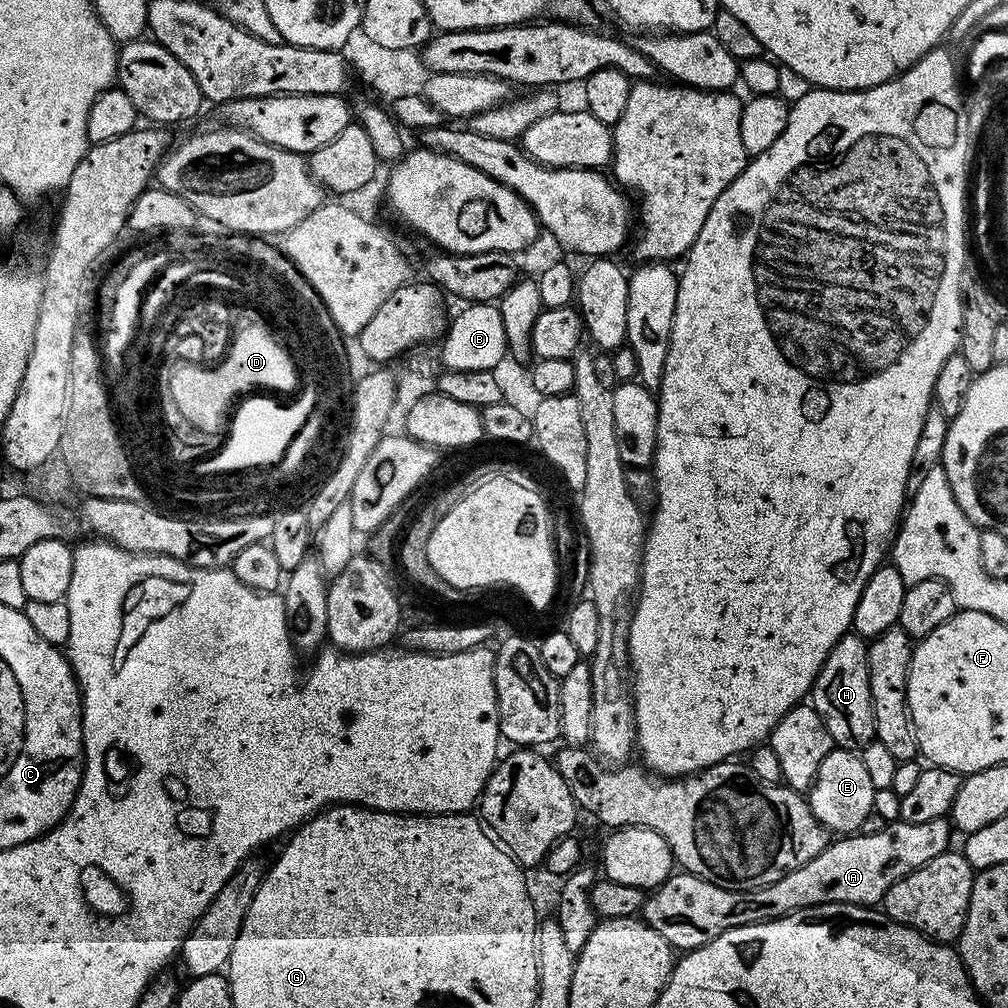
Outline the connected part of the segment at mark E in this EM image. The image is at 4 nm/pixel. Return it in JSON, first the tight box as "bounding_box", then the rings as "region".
{"bounding_box":[806,748,876,834],"region":[[[836,748],[824,759],[822,766],[818,766],[818,774],[806,793],[808,809],[819,824],[823,824],[833,833],[852,834],[860,829],[866,814],[873,811],[876,790],[859,755],[847,748]]]}

